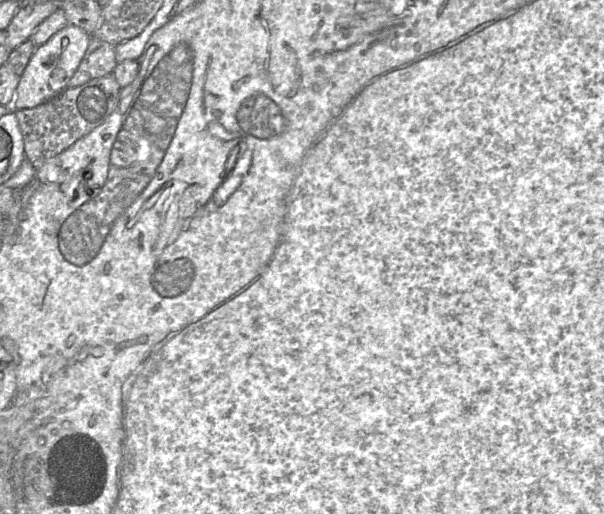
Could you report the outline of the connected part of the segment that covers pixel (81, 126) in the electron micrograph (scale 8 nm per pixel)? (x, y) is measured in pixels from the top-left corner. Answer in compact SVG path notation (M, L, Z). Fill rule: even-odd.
M112 73L77 87L67 87L56 97L34 108L16 110L24 140L25 157L35 170L100 126L118 106L120 89Z

